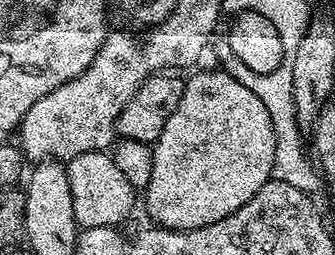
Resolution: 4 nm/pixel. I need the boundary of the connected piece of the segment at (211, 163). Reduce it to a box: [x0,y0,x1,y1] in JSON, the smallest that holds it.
[147,72,277,229]

